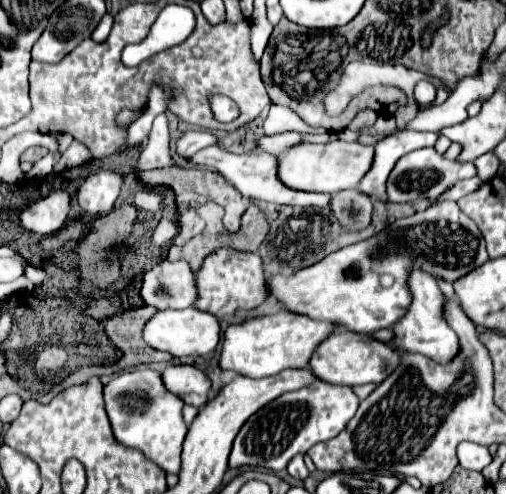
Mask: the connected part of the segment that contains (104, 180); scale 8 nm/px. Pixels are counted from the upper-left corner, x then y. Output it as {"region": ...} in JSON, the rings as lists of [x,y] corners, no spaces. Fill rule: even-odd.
{"region":[[[113,170],[95,172],[77,190],[77,200],[81,210],[95,216],[109,214],[119,196],[121,184],[123,184],[123,176],[119,172]]]}

